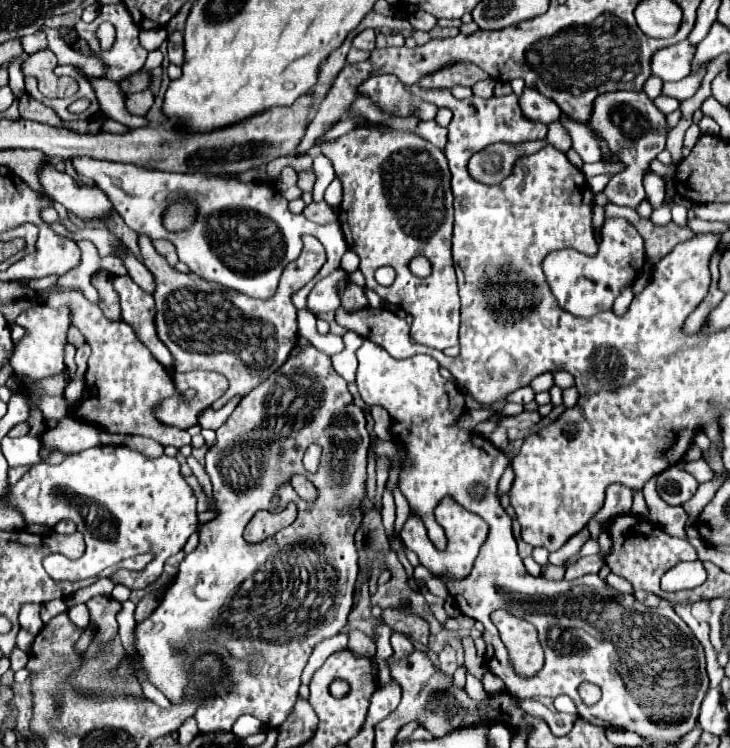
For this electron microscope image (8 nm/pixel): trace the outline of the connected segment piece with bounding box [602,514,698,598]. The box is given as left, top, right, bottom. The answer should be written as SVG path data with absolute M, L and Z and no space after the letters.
M624 514L624 516L616 516L614 520L608 520L602 528L612 538L612 550L606 556L606 564L610 572L626 578L634 586L634 590L648 590L664 598L664 590L660 588L660 578L664 576L664 570L670 570L678 562L698 560L696 550L688 540L666 534L660 526L654 526L646 518Z

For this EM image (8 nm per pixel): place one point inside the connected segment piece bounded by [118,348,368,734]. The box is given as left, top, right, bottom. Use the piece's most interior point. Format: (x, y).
(267, 605)

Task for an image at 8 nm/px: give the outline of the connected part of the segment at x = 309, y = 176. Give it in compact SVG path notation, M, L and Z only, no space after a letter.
M306 170L306 172L298 172L298 188L300 190L312 190L312 186L314 186L314 180L316 180L316 176L314 176L314 172L312 170Z

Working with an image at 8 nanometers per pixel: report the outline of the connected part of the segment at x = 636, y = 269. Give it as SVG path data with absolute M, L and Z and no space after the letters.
M608 218L602 226L602 244L596 256L586 256L576 250L556 250L544 258L542 268L558 304L574 316L590 318L598 312L612 310L616 296L624 286L636 280L644 262L644 240L636 228L624 222L624 218Z

